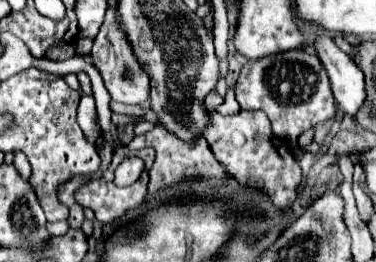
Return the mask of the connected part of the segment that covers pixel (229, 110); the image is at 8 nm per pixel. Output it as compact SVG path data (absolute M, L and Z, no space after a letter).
M231 86L231 88L227 90L225 102L219 106L219 112L221 112L221 114L237 114L237 112L241 112L239 102L235 100L235 86Z

